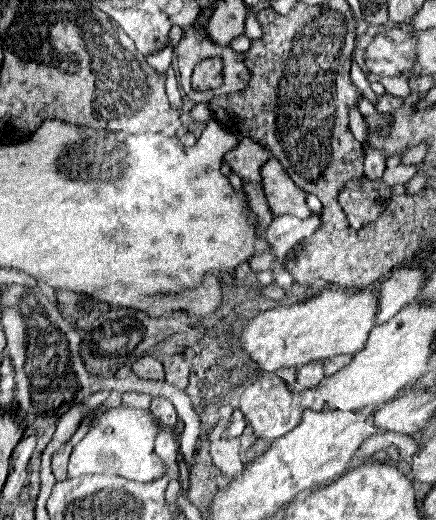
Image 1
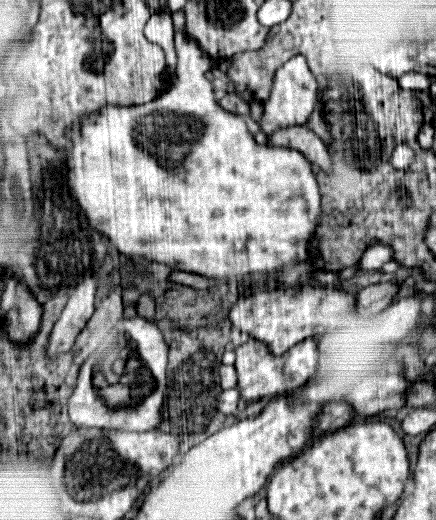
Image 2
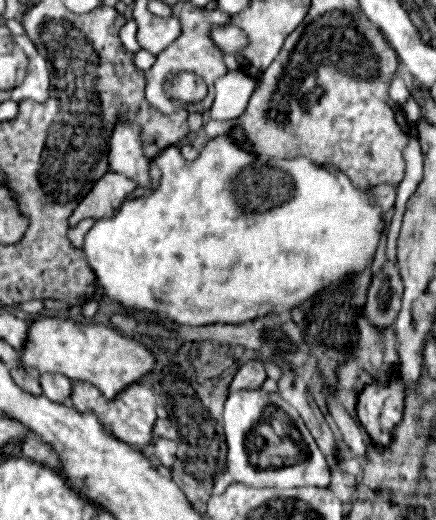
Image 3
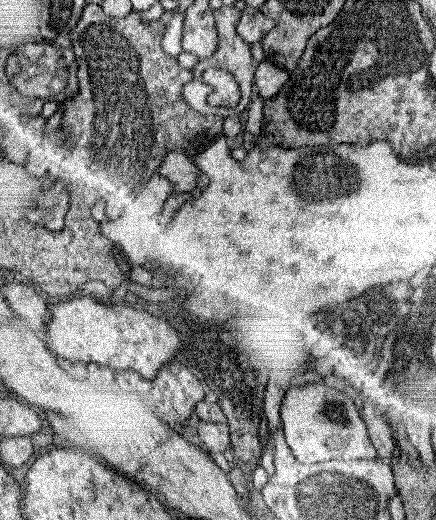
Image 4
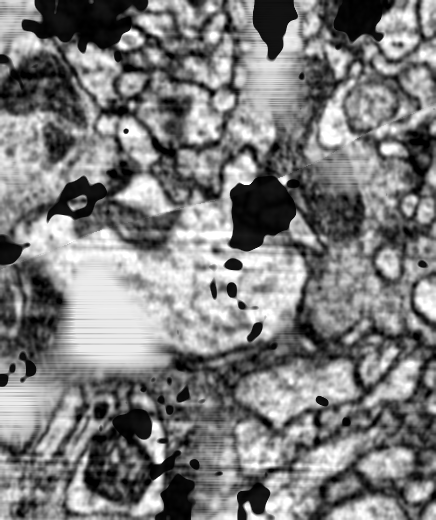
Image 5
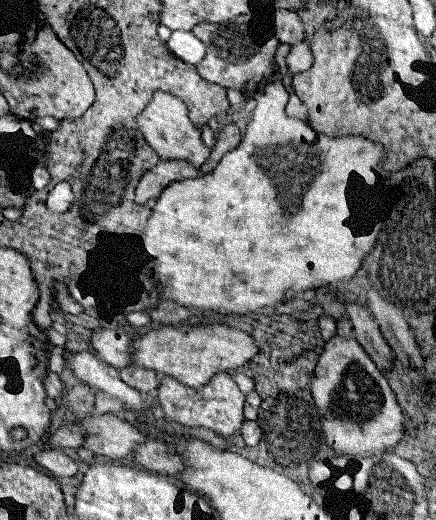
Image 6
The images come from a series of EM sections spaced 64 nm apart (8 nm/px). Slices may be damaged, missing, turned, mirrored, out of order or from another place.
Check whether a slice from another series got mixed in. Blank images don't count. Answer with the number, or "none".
none

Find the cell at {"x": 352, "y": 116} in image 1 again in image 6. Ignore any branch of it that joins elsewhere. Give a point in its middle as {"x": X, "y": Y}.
{"x": 39, "y": 176}

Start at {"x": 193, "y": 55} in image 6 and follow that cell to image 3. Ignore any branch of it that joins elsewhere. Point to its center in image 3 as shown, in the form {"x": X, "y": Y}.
{"x": 143, "y": 60}

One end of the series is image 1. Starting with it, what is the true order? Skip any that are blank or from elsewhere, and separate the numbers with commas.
1, 4, 3, 5, 2, 6

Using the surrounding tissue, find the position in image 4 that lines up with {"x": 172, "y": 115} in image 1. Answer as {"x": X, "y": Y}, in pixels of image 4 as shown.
{"x": 257, "y": 131}

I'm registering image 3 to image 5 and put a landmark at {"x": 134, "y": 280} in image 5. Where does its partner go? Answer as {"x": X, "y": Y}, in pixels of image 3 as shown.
{"x": 261, "y": 251}

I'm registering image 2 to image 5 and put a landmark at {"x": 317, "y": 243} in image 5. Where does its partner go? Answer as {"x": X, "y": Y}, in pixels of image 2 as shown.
{"x": 331, "y": 168}

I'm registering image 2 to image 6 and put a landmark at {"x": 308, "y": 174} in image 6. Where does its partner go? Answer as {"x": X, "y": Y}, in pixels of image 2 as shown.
{"x": 156, "y": 146}

